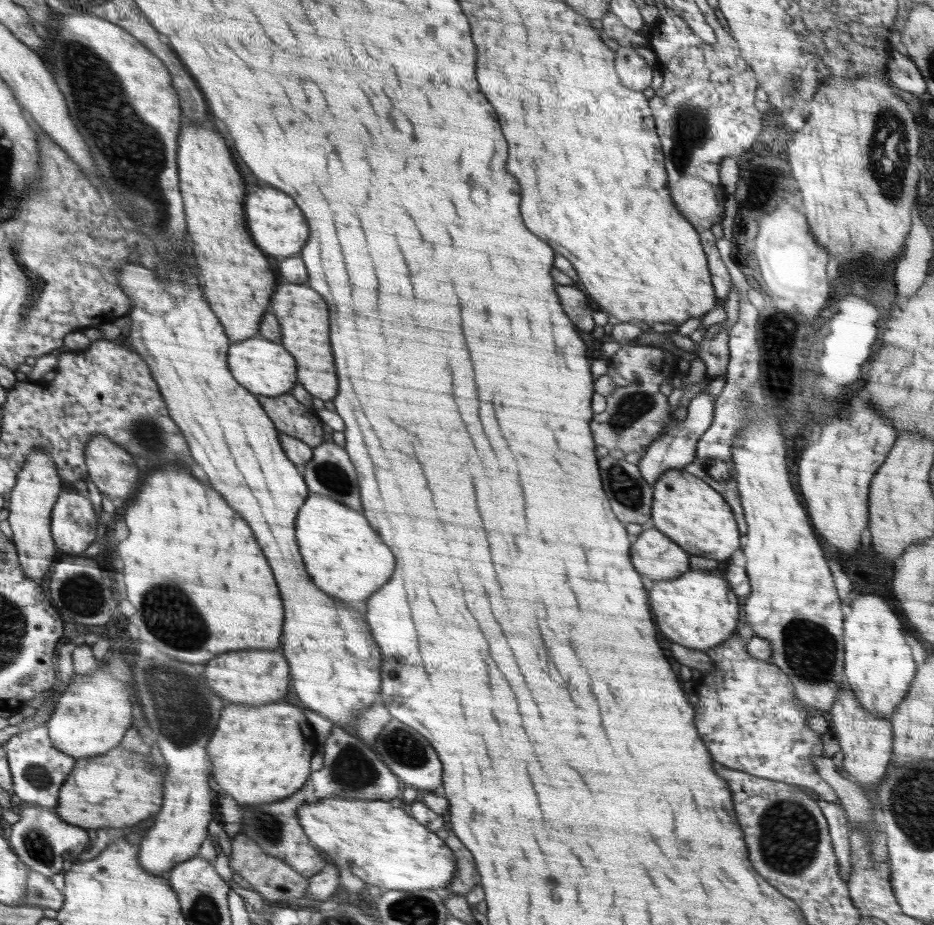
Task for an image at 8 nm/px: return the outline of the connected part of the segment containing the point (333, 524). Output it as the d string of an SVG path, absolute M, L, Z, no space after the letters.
M314 492L309 495L302 516L298 516L298 544L306 552L306 564L318 580L318 588L344 602L368 600L392 576L396 558L362 514L333 497Z

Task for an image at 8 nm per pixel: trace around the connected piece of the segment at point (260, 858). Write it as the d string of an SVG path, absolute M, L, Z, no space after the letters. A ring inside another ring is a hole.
M238 833L231 838L231 853L229 867L232 872L239 874L250 884L250 889L256 891L263 899L285 901L288 903L302 904L307 898L309 878L298 874L291 866L275 856L266 854L253 840L244 833Z

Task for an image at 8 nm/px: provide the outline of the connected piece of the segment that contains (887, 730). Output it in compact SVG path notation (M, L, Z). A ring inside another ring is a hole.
M848 686L839 690L831 708L830 724L836 732L840 749L844 753L841 767L860 785L880 784L891 767L891 752L893 750L893 728L890 719L868 712L857 701L857 697Z

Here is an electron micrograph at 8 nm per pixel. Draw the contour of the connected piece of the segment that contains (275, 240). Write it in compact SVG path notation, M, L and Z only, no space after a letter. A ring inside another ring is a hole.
M258 188L250 194L250 200L246 200L246 220L250 220L250 232L254 232L258 248L274 256L294 256L308 240L308 224L304 224L302 212L288 194L276 188Z

